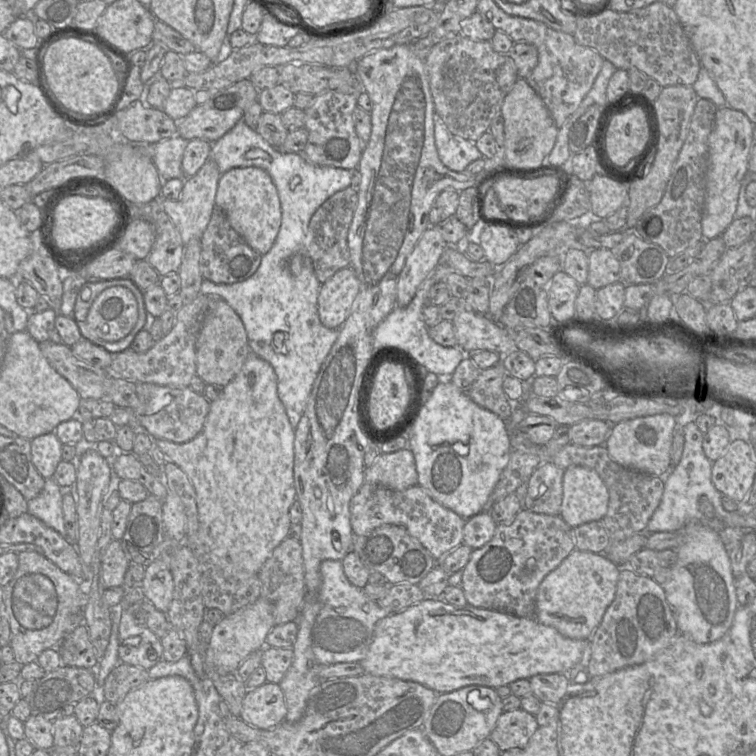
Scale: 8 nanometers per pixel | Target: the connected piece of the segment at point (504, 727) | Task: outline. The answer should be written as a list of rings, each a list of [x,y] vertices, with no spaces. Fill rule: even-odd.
[[[522,708],[502,712],[491,732],[491,738],[501,752],[524,748],[539,728],[536,717]]]

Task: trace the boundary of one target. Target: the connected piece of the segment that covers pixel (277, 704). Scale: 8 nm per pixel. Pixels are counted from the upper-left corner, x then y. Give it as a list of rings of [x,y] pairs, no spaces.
[[[265,682],[247,690],[239,717],[255,728],[267,730],[285,721],[286,714],[287,705],[280,685]]]

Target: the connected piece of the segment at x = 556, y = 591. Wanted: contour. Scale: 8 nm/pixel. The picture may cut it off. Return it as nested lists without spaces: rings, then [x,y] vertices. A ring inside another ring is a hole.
[[[574,549],[540,583],[534,617],[568,638],[590,639],[615,597],[620,571],[604,553]]]

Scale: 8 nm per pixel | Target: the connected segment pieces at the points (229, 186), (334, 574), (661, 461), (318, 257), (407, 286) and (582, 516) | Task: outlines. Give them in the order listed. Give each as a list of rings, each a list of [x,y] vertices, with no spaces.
[[[233,168],[221,174],[215,205],[224,211],[232,228],[250,248],[261,255],[271,249],[281,226],[281,206],[277,189],[264,169]]]
[[[324,560],[320,573],[322,584],[316,595],[320,611],[312,629],[313,653],[320,665],[360,662],[367,653],[376,623],[390,612],[350,583],[340,560]]]
[[[670,414],[637,417],[612,425],[604,444],[611,459],[619,465],[652,476],[665,477],[672,471],[670,451],[675,430],[676,418]]]
[[[350,186],[328,198],[313,214],[305,236],[305,250],[313,263],[314,273],[321,284],[338,270],[350,266],[348,230],[358,203],[358,192]]]
[[[430,225],[406,258],[397,282],[396,306],[407,306],[423,280],[431,274],[447,247],[440,226]]]
[[[584,466],[565,469],[559,515],[570,527],[602,520],[608,502],[608,489],[594,469]]]

